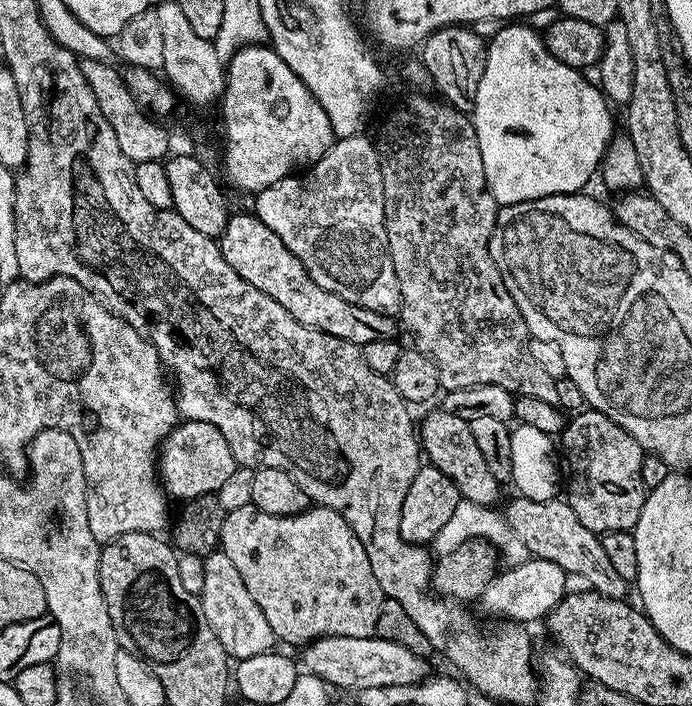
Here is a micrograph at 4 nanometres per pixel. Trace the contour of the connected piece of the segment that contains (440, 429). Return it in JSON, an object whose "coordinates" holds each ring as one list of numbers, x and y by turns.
{"coordinates":[[442,406,436,409,418,424,418,439,422,445,423,455,433,468,442,470,446,478,450,478,458,486,461,497,470,502,492,506,500,496,501,481,490,474,486,467,486,458,482,458,482,450,474,443,474,434,467,420,458,418,455,414,446,414]]}

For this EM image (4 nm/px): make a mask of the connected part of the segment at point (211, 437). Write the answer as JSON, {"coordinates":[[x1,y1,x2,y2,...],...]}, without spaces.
{"coordinates":[[184,420,177,423,158,449,159,483,164,485,164,491,169,497,176,499,177,496,180,502,187,502,199,496,213,495,230,479,230,474,234,474,236,467,238,465,230,450,230,442,226,442,226,438,222,438,222,430,218,430,218,426,210,426,210,422]]}

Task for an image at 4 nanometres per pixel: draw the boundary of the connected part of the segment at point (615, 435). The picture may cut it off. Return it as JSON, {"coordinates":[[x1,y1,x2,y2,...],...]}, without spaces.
{"coordinates":[[580,410,575,413,576,416,567,421,564,425,564,431,562,433,562,439,564,439,564,448,562,444,562,456,568,459,568,472,566,468,566,488,569,488,569,492,566,493,566,499,569,506,574,510,574,514,578,514,578,522,582,522,582,526,586,526,586,530,597,534,603,534,606,532,632,532,636,527,638,518,642,514,642,506,644,505,644,498,646,495,646,489,642,482,642,458,646,455,643,448,633,436,626,430,622,430,622,426,618,426,610,418,606,418,604,412,598,412,595,410]]}

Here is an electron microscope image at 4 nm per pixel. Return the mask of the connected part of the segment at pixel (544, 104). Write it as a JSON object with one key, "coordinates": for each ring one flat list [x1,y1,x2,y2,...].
{"coordinates":[[508,22,493,34,492,40,487,41,488,57,486,66,482,74,482,82,478,82,478,94,476,95,476,104,472,107,472,124,476,128,476,137,478,138,478,150,482,150,482,170,486,174,486,182,490,194,497,198,516,198,520,202,527,200,537,200,547,196,570,196,579,193,592,180,592,175,597,175,604,159,604,151,608,149,608,144,612,141,614,129,612,129,612,112,610,101,595,83,587,80,585,73,578,68,566,66,566,62,558,62,550,54,550,50,544,44,544,37,539,31,535,32,532,28,527,28,524,22]]}

